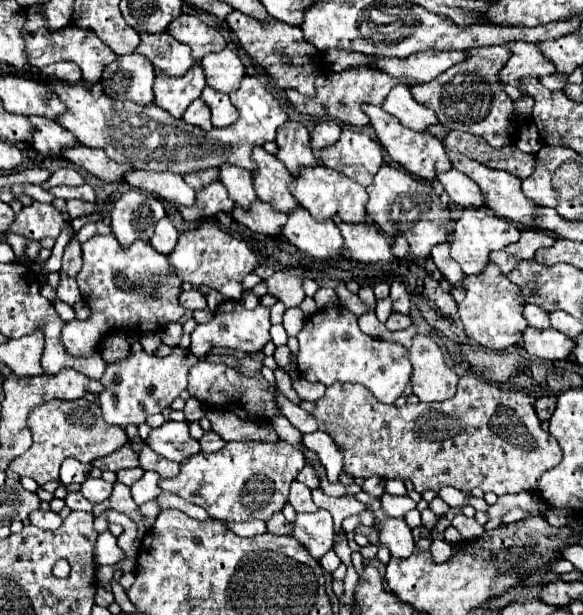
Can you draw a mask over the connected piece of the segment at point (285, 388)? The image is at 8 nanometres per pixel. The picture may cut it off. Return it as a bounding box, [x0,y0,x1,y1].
[275,369,301,403]

